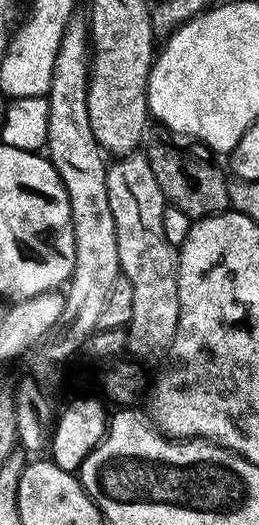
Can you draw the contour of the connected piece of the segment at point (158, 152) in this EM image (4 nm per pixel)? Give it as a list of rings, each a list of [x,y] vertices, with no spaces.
[[[152,146],[146,150],[146,157],[158,180],[158,188],[162,188],[167,205],[182,208],[182,212],[186,212],[186,216],[193,220],[209,218],[212,214],[223,214],[229,209],[229,179],[224,178],[223,172],[214,163],[207,162],[188,150],[175,150],[172,146]]]

